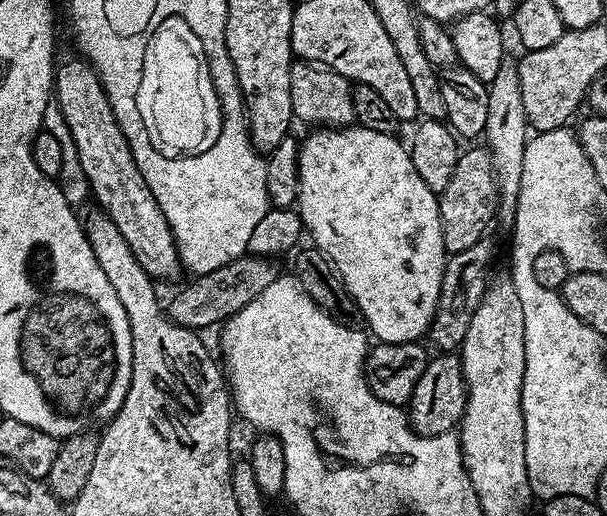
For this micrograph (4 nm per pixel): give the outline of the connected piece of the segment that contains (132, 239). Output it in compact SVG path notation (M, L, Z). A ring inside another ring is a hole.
M81 56L70 58L67 62L59 61L54 75L53 97L56 110L66 117L66 130L74 141L72 154L78 157L78 166L94 193L97 209L102 210L116 224L120 236L128 240L132 256L148 276L155 280L170 278L180 270L178 246L174 242L174 233L170 230L152 188L144 180L136 164L136 156L112 112L112 104L106 95L98 73Z

